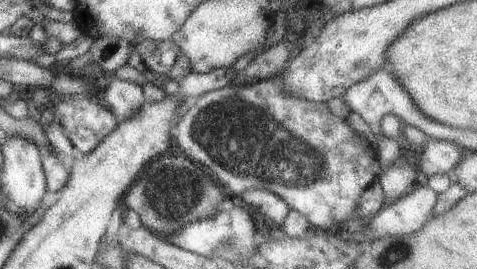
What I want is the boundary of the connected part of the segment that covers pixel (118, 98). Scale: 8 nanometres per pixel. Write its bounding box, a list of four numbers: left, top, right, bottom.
[102,77,144,122]

